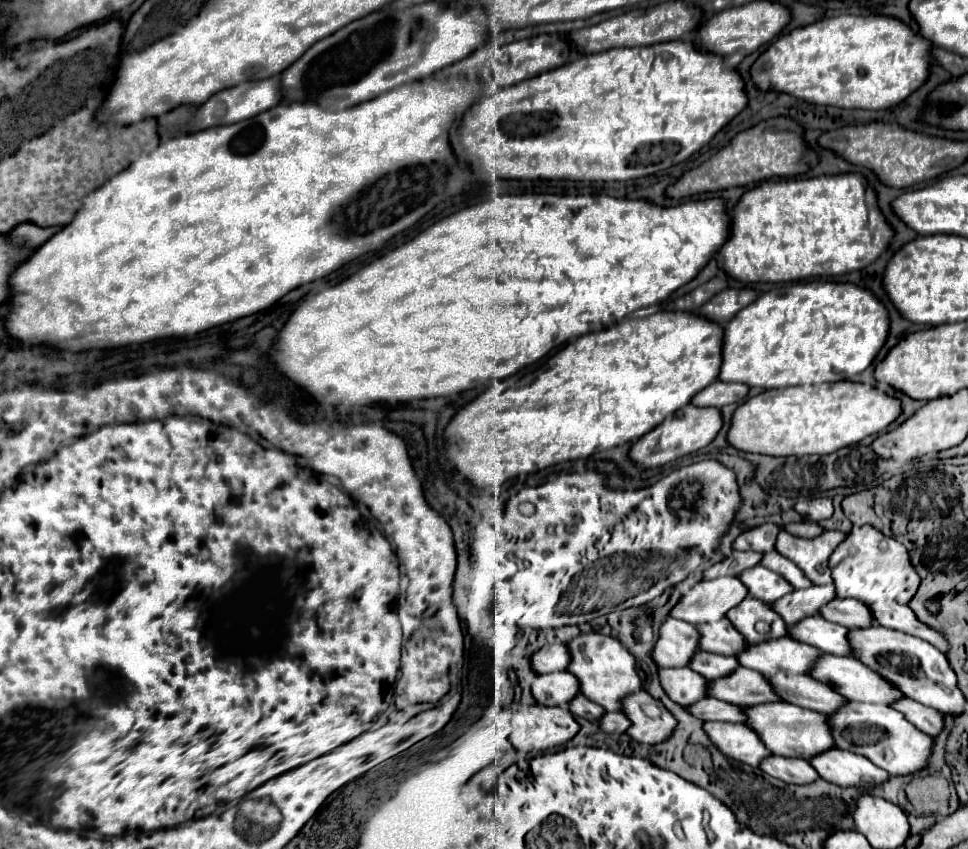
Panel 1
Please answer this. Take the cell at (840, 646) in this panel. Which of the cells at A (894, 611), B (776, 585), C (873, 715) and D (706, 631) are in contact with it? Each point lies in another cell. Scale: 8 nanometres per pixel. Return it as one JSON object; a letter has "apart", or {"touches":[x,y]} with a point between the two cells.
{"A":"apart","B":"apart","C":"apart","D":"apart"}

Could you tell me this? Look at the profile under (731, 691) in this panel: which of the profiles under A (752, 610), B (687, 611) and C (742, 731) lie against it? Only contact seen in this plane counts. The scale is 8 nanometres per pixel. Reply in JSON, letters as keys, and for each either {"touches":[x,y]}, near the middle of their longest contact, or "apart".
{"A":"apart","B":"apart","C":"apart"}

